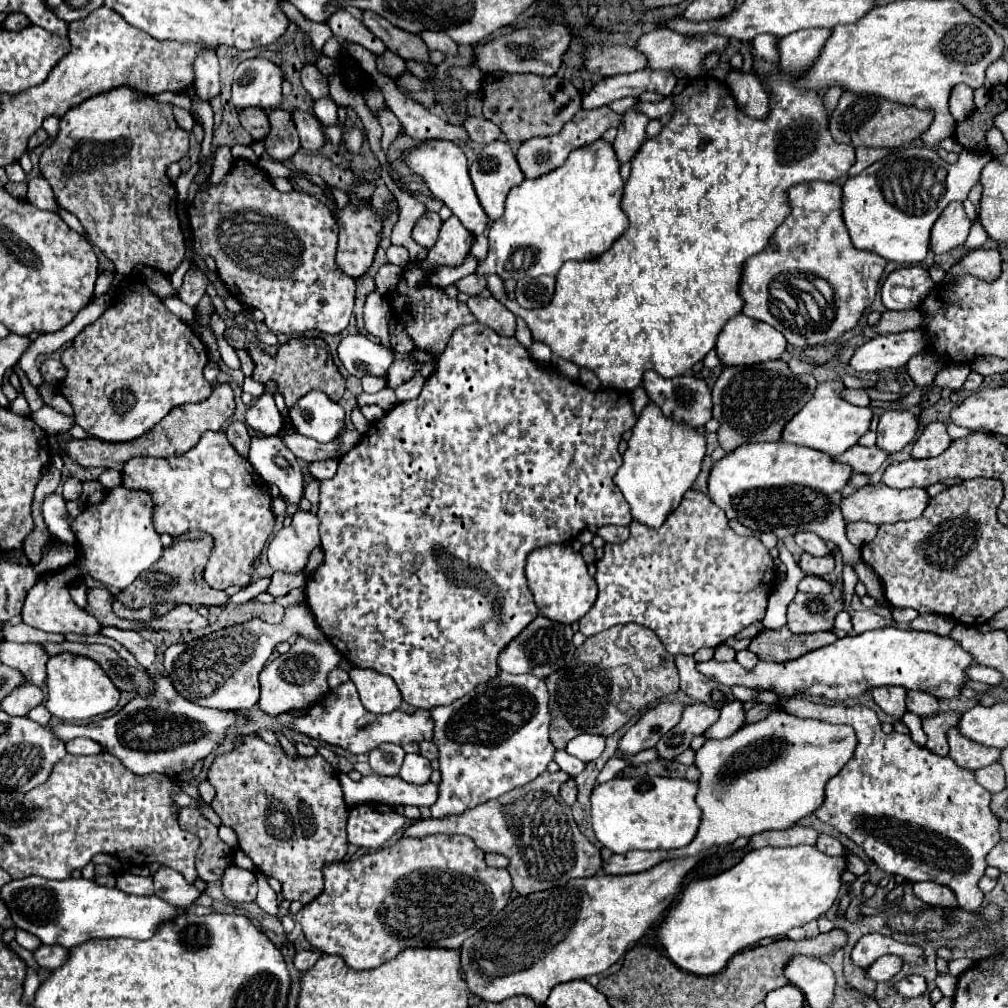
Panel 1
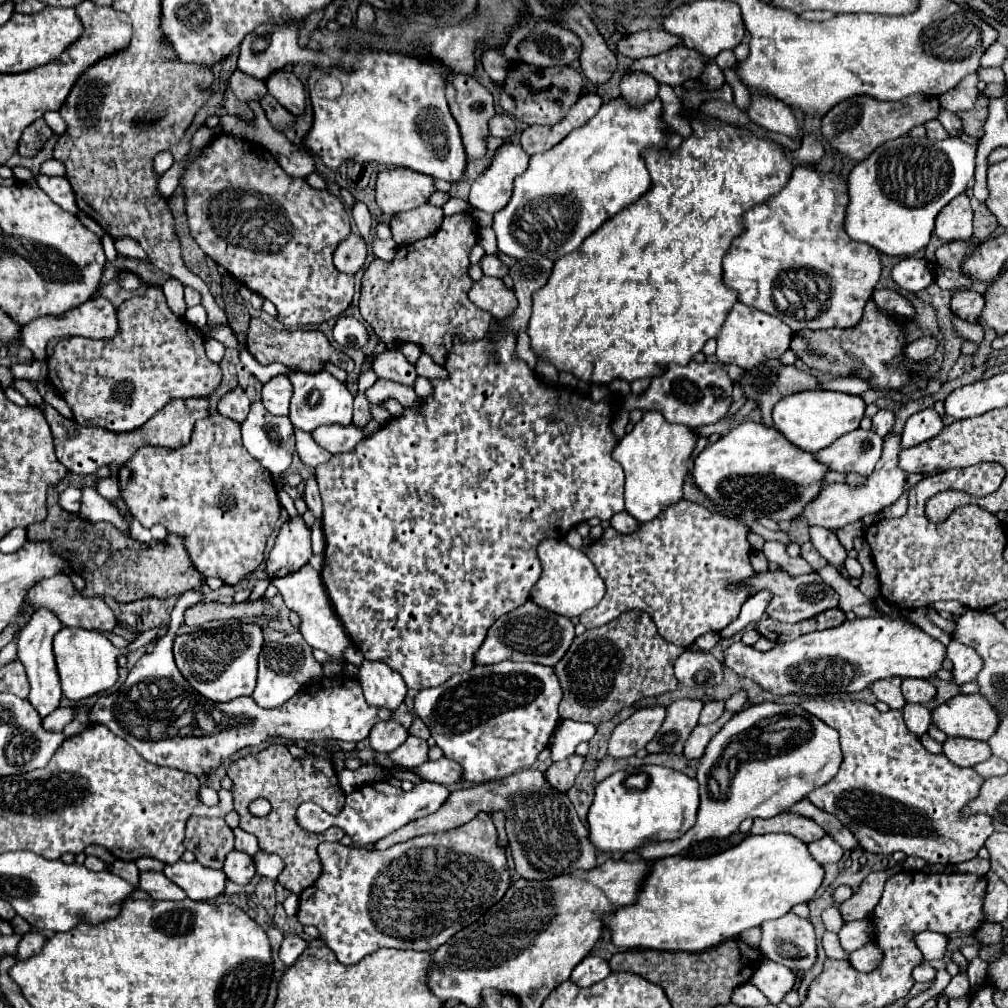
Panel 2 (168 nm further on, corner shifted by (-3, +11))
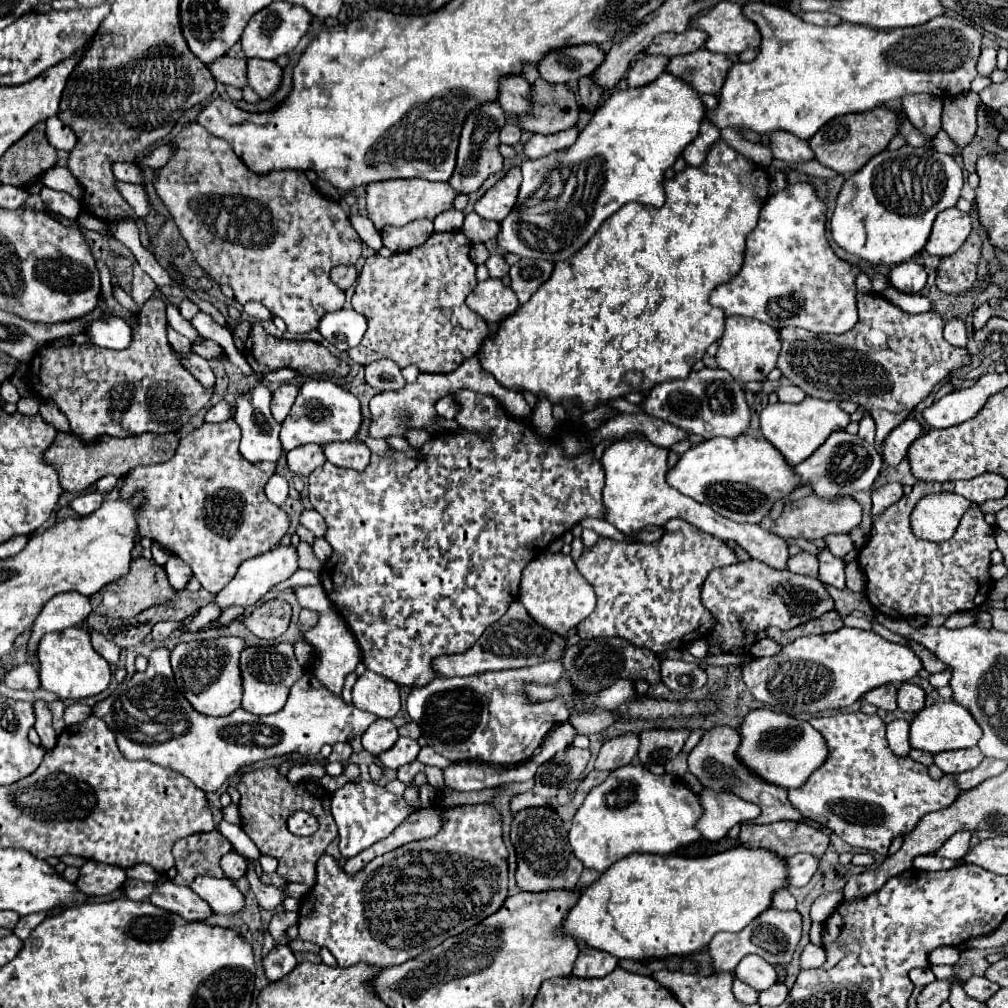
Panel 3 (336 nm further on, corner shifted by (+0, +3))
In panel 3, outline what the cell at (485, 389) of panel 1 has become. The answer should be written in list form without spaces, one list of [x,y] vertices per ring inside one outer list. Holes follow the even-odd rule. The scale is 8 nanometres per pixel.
[[[461,389],[455,395],[457,403],[457,415],[455,421],[459,423],[457,431],[451,433],[437,433],[431,441],[427,441],[417,453],[419,459],[407,457],[401,451],[389,449],[387,455],[371,455],[371,463],[363,473],[357,473],[355,469],[343,469],[333,463],[325,463],[323,467],[315,469],[307,479],[309,479],[309,501],[315,511],[321,513],[321,517],[327,523],[325,539],[333,547],[333,555],[323,563],[321,569],[321,585],[327,591],[327,597],[339,611],[339,615],[345,619],[349,625],[351,633],[355,635],[361,653],[363,653],[363,665],[369,671],[375,671],[391,681],[395,681],[401,687],[425,687],[433,679],[437,679],[437,671],[433,667],[433,659],[441,655],[455,655],[471,649],[475,641],[483,635],[483,631],[501,619],[509,605],[517,599],[519,595],[519,581],[521,573],[527,567],[531,559],[535,559],[539,553],[543,553],[549,543],[555,539],[563,537],[567,531],[571,531],[577,523],[581,523],[587,517],[595,519],[605,519],[607,511],[603,505],[603,485],[605,485],[605,471],[599,459],[595,459],[591,449],[585,449],[583,453],[575,457],[567,457],[563,451],[563,433],[571,429],[569,425],[561,423],[557,429],[557,441],[555,437],[541,437],[535,433],[533,425],[527,421],[519,421],[515,417],[509,417],[503,409],[503,405],[483,393],[475,393],[469,389]]]

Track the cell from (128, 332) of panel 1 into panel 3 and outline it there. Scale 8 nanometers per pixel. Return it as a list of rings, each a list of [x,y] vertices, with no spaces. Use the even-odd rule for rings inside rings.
[[[147,299],[131,329],[133,341],[123,351],[99,349],[91,343],[67,343],[63,347],[47,345],[29,365],[29,383],[41,397],[49,397],[57,403],[67,415],[71,431],[87,443],[95,441],[99,435],[131,437],[149,431],[179,431],[199,409],[207,407],[213,397],[213,389],[205,389],[179,363],[177,353],[167,339],[163,299]],[[161,383],[173,387],[171,395],[159,393]]]

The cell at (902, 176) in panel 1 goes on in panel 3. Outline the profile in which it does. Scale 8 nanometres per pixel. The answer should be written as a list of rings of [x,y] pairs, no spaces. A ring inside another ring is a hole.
[[[933,147],[887,149],[843,183],[831,217],[831,235],[841,249],[873,265],[911,261],[925,247],[935,217],[943,209],[955,207],[963,185],[963,169],[953,157],[937,153]]]

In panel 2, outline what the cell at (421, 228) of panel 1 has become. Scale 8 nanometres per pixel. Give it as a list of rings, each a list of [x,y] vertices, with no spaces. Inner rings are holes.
[[[422,205],[412,211],[398,213],[390,219],[390,231],[396,245],[408,245],[418,239],[424,239],[438,231],[440,223],[444,219],[444,213],[440,207],[434,205]]]

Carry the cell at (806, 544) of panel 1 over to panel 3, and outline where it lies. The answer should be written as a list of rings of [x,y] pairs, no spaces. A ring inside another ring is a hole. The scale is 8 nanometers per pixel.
[[[825,547],[825,549],[819,549],[817,553],[817,559],[819,559],[819,579],[823,583],[829,583],[837,589],[845,589],[845,563],[843,559],[831,555],[831,551]]]

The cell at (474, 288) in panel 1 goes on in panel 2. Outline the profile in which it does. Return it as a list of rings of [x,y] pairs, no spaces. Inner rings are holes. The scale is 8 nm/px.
[[[484,255],[480,265],[484,275],[490,275],[490,277],[504,277],[508,273],[508,267],[498,259],[498,255]]]

